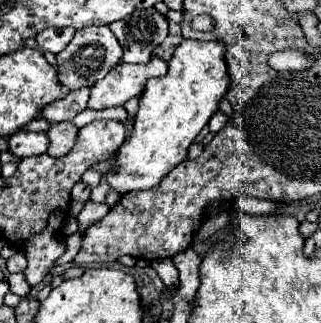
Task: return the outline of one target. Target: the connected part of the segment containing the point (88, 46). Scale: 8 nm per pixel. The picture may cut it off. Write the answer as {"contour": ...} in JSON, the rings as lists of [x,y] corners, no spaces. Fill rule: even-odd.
{"contour":[[[107,25],[83,27],[83,29],[75,31],[75,37],[67,45],[67,49],[63,49],[61,53],[55,55],[59,81],[61,81],[61,85],[69,87],[71,91],[81,89],[81,87],[91,87],[99,79],[103,79],[113,67],[119,65],[121,55],[123,55],[123,49],[121,49],[119,41],[115,41],[115,35],[111,33],[111,29]]]}

